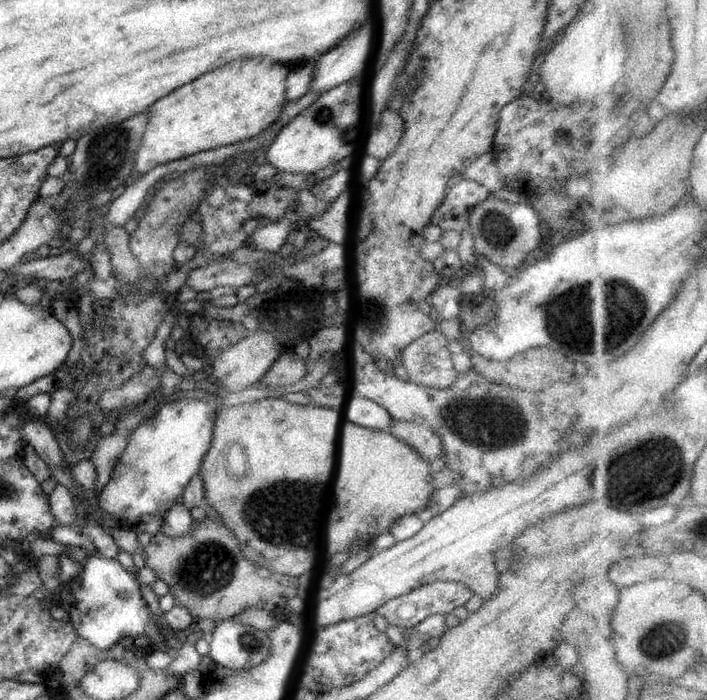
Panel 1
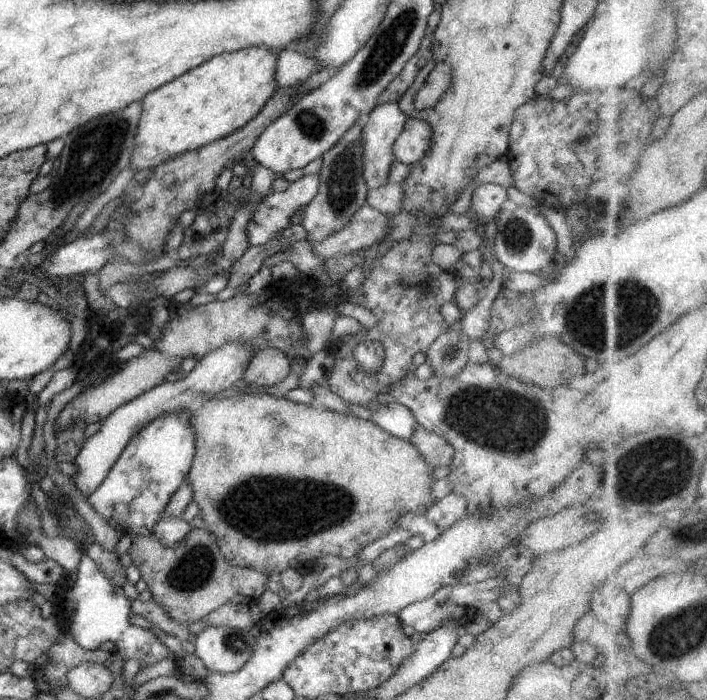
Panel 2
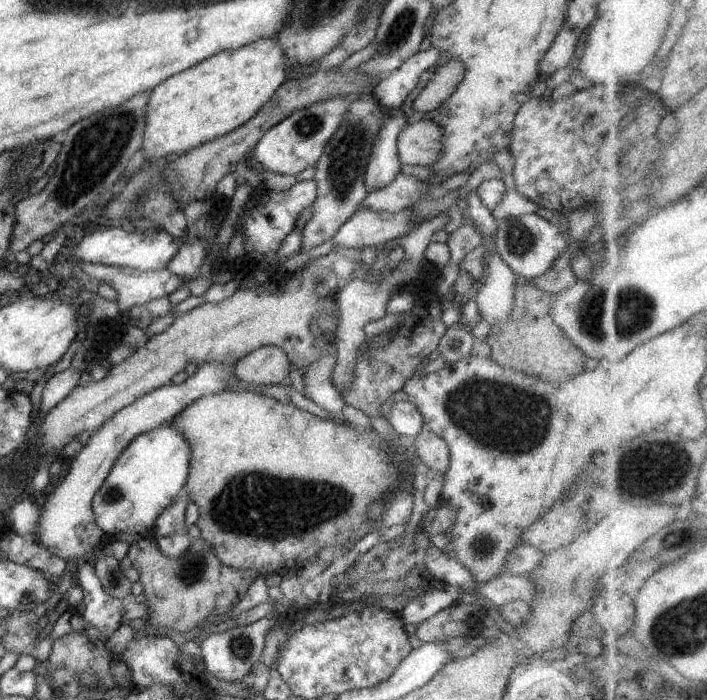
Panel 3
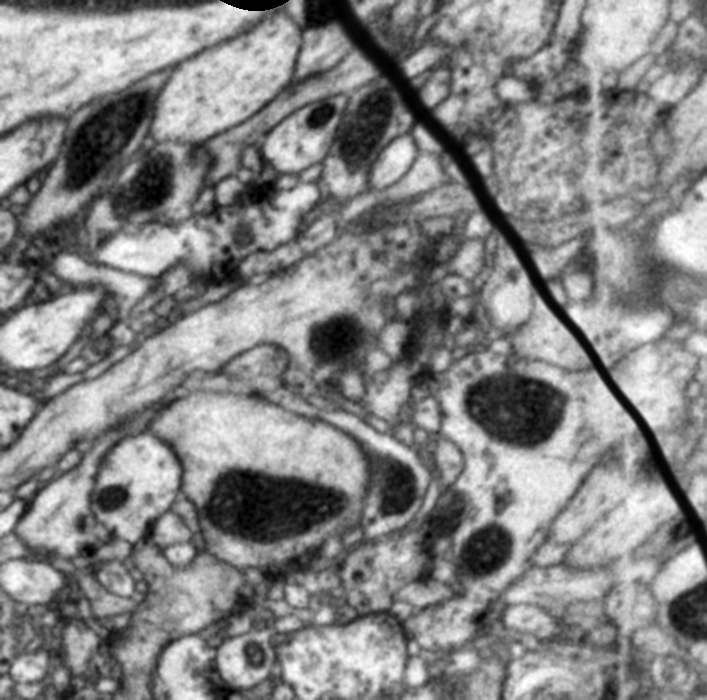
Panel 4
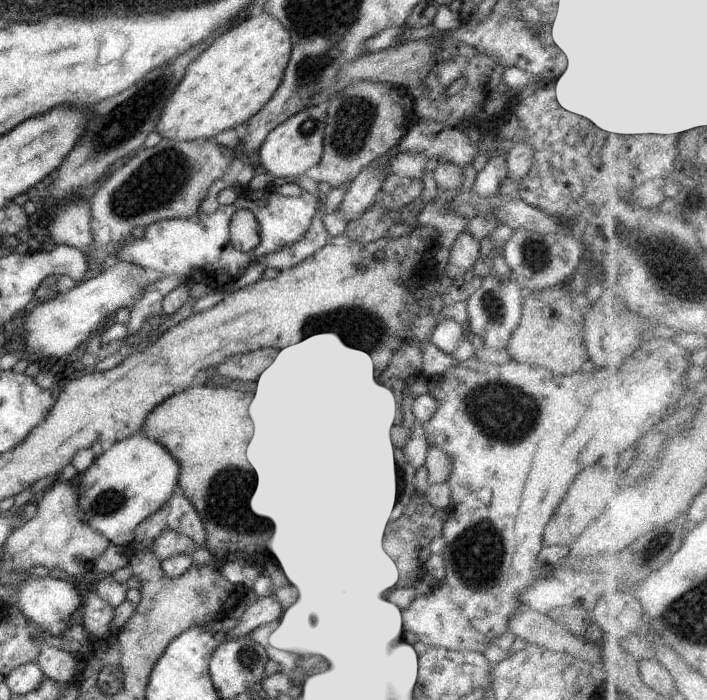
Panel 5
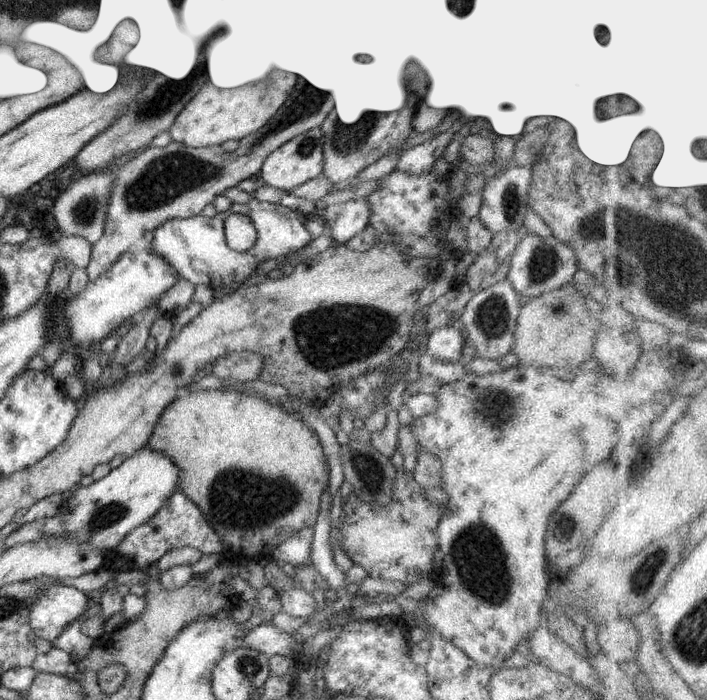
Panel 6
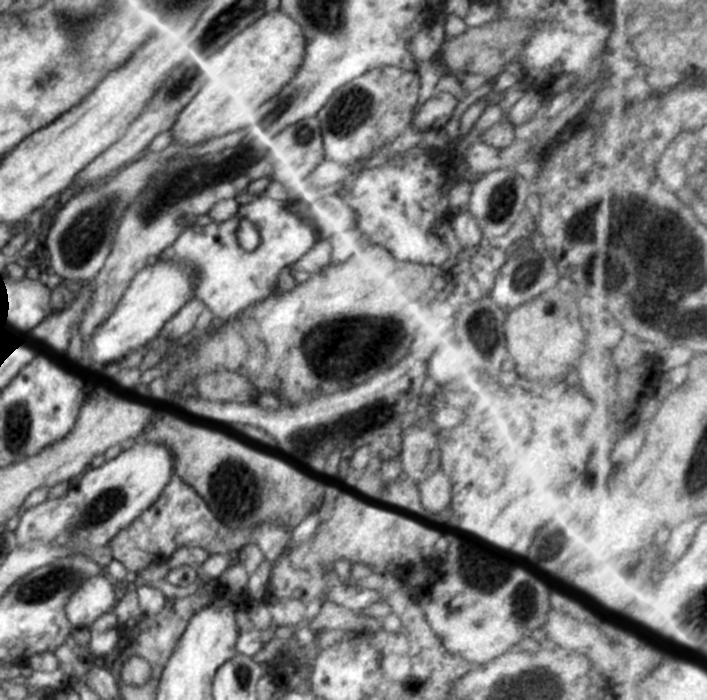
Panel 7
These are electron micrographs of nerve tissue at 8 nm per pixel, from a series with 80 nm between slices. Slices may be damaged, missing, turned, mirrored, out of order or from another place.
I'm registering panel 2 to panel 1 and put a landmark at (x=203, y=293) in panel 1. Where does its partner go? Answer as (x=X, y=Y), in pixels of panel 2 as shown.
(x=192, y=291)

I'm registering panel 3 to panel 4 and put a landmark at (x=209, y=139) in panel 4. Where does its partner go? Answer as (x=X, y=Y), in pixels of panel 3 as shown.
(x=208, y=142)

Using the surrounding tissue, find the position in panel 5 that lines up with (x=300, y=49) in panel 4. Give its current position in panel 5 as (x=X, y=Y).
(x=286, y=60)

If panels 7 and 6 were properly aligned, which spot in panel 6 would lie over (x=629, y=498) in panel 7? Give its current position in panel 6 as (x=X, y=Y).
(x=652, y=488)

